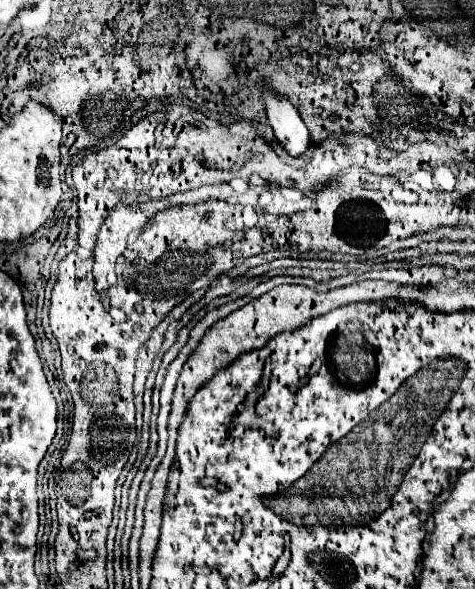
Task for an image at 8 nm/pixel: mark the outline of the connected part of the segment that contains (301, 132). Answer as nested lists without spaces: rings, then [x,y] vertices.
[[[264,91],[262,99],[264,99],[268,123],[272,125],[278,141],[292,157],[302,155],[310,145],[310,133],[304,121],[300,119],[298,109],[284,95],[276,91]]]

